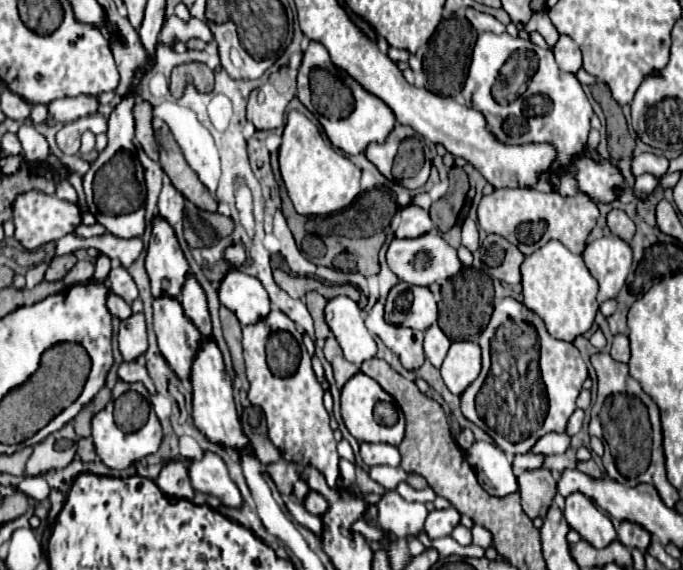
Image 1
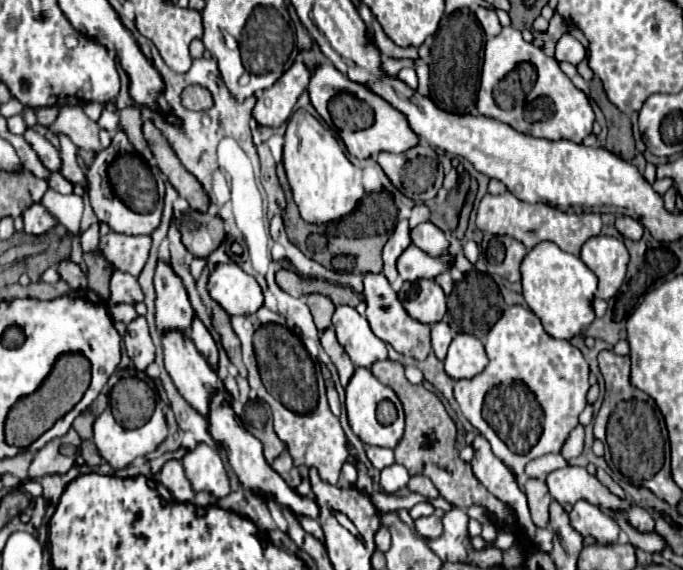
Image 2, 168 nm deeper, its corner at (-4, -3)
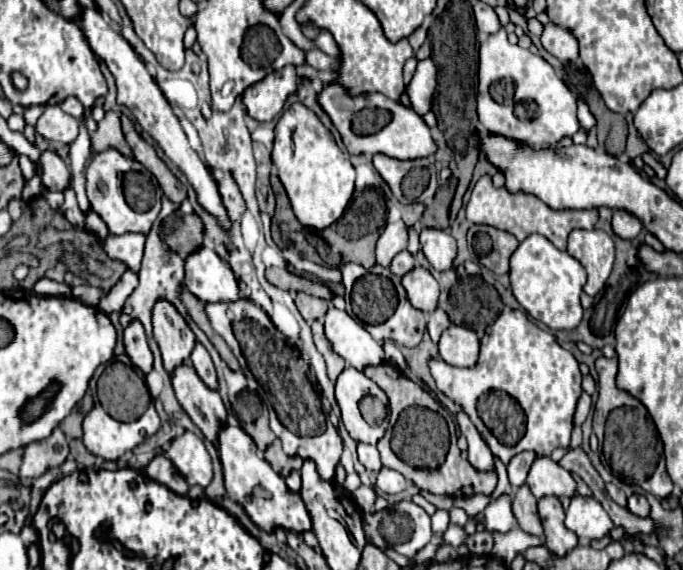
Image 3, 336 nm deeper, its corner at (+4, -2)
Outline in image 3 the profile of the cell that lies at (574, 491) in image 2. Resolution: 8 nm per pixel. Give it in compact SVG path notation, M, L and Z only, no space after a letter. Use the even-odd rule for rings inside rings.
M537 455L531 463L531 469L527 473L525 485L529 485L531 493L541 499L545 495L555 497L573 497L575 495L575 481L569 471L559 467L551 457Z

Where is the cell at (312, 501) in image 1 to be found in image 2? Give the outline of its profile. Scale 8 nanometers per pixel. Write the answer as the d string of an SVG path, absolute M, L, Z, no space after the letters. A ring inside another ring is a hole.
M217 390L211 398L211 404L209 404L209 434L211 438L215 438L215 442L221 446L221 450L227 454L227 460L231 464L231 468L235 470L239 482L253 490L253 492L259 492L261 496L267 496L271 494L275 498L275 502L291 508L295 514L299 516L311 516L311 518L317 518L319 516L319 506L317 502L311 498L311 496L299 496L295 490L291 490L285 480L267 464L267 460L263 458L263 448L261 448L261 442L243 426L241 418L233 412L231 408L231 396L227 390Z

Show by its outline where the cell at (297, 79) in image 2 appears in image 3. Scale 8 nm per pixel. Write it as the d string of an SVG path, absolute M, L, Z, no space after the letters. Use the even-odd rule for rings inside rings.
M285 65L279 71L269 73L243 93L247 113L257 121L271 121L283 109L285 99L297 89L297 75L293 65Z

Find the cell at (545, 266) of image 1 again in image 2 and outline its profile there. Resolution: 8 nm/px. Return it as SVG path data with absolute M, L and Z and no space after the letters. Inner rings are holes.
M541 242L523 258L521 278L525 302L537 314L549 336L571 340L595 320L593 298L597 290L597 276L583 264L579 256L563 252L553 242Z

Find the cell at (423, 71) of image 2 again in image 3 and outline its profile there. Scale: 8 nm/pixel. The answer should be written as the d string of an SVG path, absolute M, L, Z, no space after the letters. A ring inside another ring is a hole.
M427 57L417 63L417 69L415 69L409 85L405 87L405 93L407 93L409 103L415 113L425 115L427 111L431 111L435 87L437 87L437 67L431 61L431 57Z

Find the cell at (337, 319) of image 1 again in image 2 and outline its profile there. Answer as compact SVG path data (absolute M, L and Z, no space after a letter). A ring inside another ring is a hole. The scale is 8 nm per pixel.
M337 306L333 314L333 324L339 344L345 348L355 366L371 368L373 362L387 358L385 342L371 332L367 318L361 316L355 308Z

